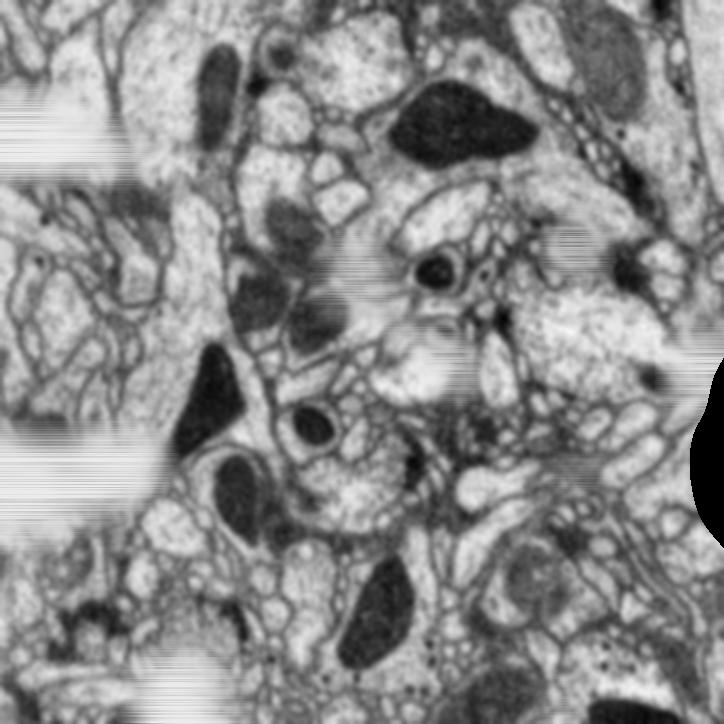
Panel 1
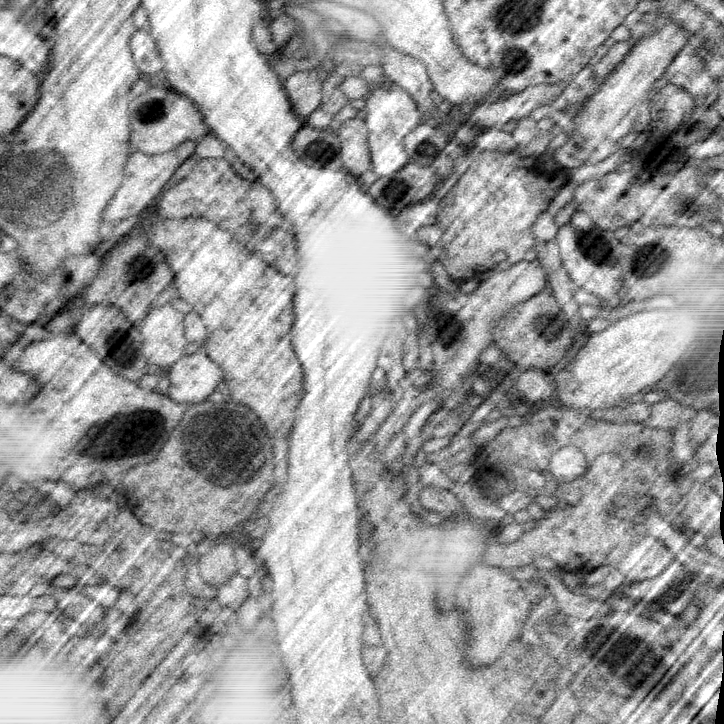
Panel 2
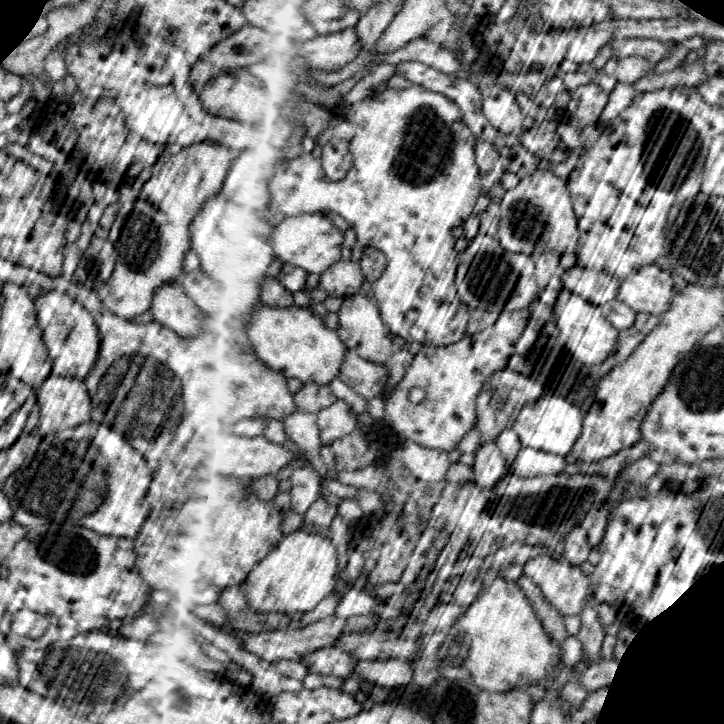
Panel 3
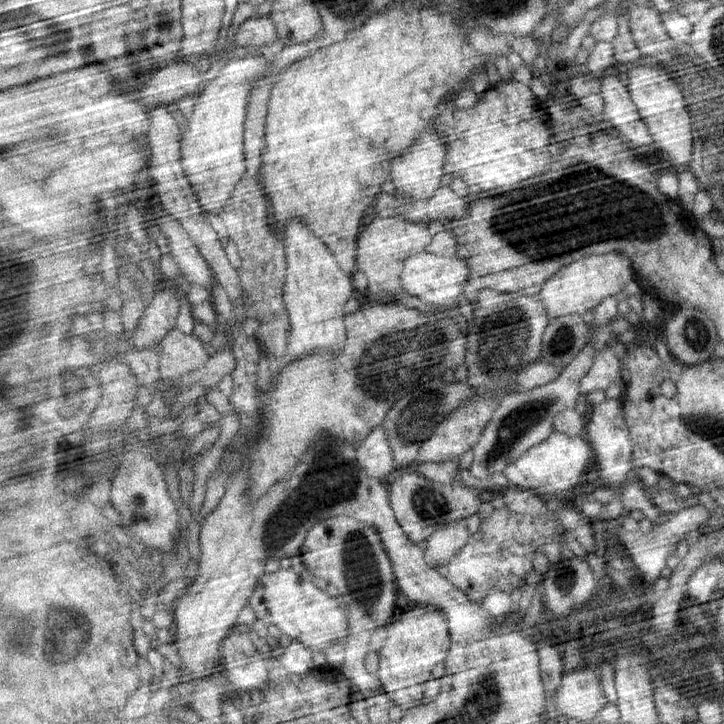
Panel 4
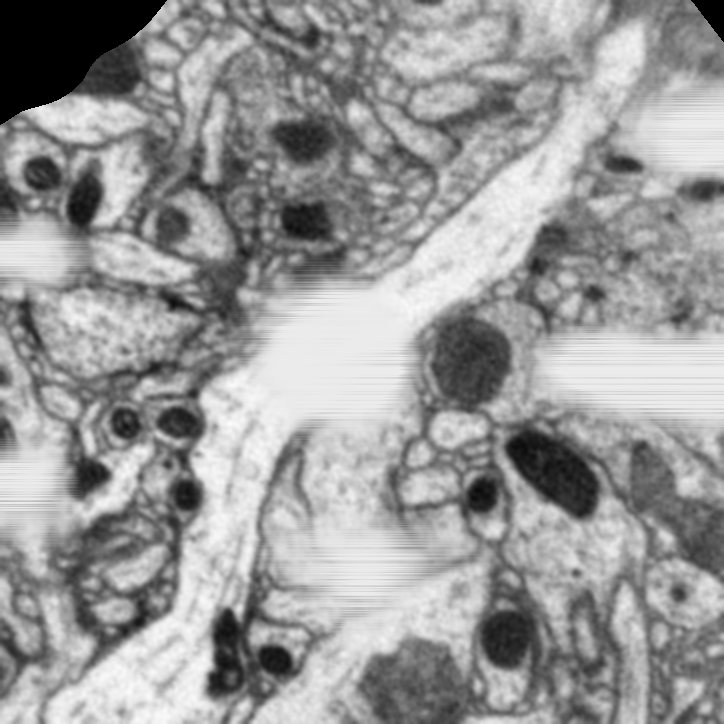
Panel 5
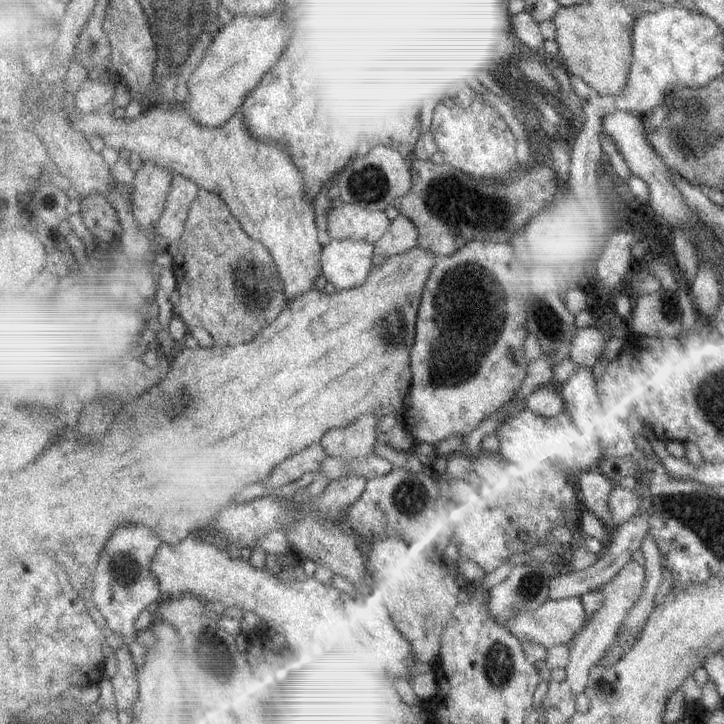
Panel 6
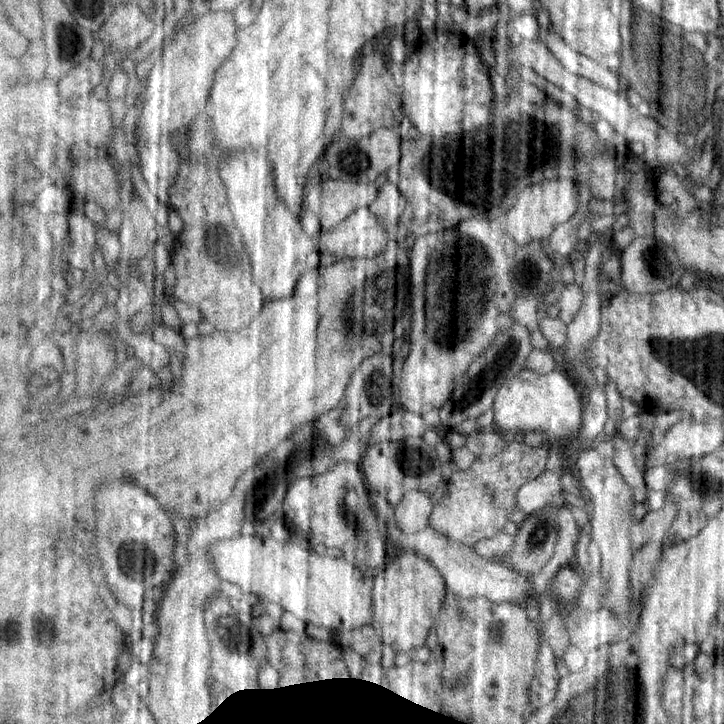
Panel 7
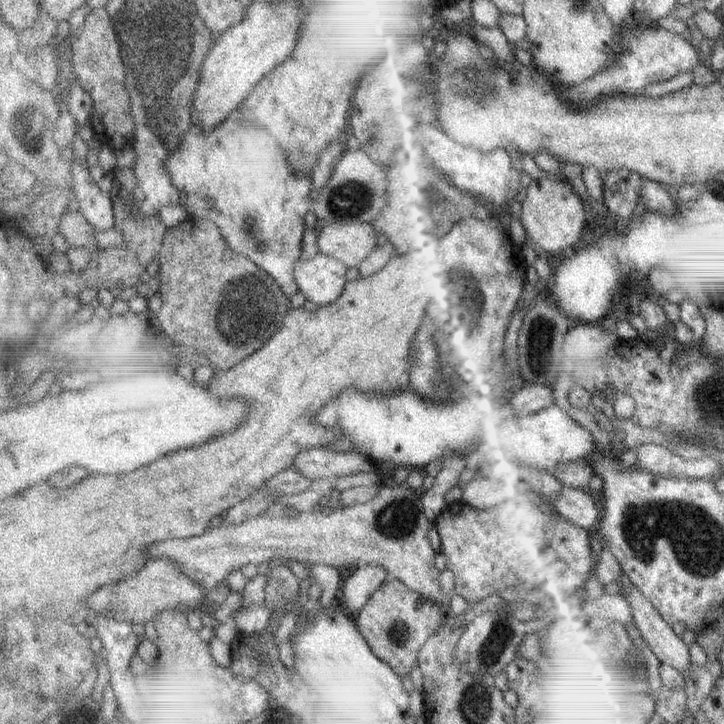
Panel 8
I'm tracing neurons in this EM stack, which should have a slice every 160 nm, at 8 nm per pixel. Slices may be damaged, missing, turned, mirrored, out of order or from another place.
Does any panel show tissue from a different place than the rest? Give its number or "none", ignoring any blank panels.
3

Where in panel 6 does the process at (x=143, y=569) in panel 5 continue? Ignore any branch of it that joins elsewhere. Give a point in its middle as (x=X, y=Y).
(x=588, y=347)

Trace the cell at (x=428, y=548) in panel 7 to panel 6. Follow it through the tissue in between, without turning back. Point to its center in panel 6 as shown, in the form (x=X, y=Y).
(x=557, y=622)

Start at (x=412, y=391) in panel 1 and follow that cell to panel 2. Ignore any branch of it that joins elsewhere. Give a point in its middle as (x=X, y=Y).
(x=392, y=112)

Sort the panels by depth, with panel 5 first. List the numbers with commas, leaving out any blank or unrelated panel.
5, 2, 8, 6, 7, 4, 1

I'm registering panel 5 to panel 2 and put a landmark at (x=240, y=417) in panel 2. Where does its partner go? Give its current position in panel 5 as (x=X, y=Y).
(x=446, y=374)

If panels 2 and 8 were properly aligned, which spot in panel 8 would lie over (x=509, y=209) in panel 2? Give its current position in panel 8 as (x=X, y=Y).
(x=519, y=574)

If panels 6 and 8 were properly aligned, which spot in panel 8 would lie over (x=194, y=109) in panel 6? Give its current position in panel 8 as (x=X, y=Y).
(x=172, y=129)

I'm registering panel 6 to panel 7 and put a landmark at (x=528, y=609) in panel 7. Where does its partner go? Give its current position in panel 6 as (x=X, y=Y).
(x=523, y=635)

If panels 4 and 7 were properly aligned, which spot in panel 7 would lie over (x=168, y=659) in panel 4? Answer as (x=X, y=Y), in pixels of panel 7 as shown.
(x=156, y=638)

